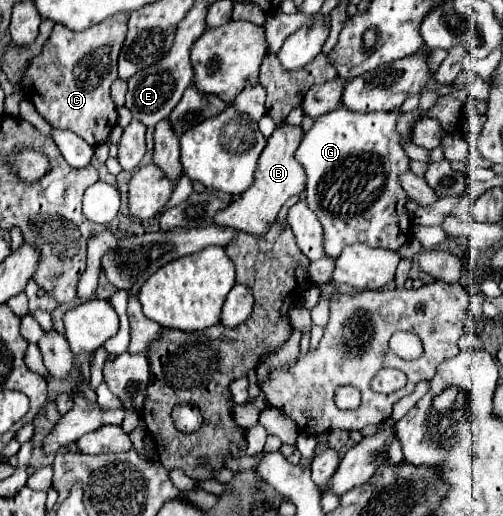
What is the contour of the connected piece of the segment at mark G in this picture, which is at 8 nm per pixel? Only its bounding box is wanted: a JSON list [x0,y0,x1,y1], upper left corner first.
[296,107,412,259]

